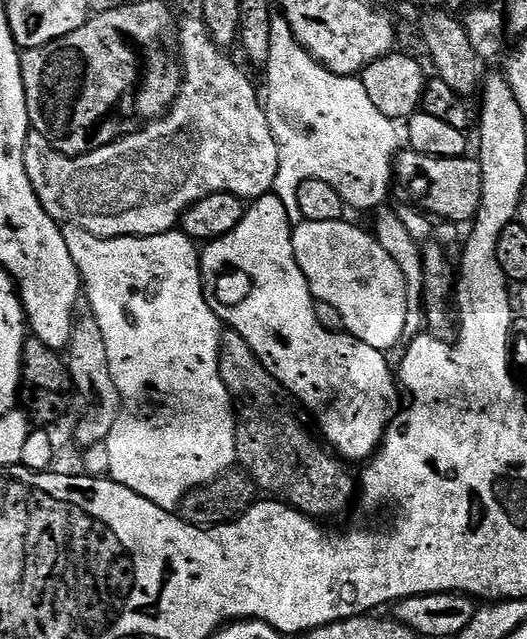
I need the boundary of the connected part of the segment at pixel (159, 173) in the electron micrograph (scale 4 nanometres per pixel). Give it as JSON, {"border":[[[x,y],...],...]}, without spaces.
{"border":[[[201,17],[186,18],[177,27],[178,30],[178,50],[180,55],[180,65],[182,68],[182,87],[178,93],[178,98],[174,101],[168,113],[141,128],[135,129],[132,134],[125,134],[123,138],[117,138],[112,144],[108,144],[99,150],[93,150],[90,154],[81,154],[78,158],[69,158],[59,150],[50,147],[47,138],[31,133],[26,140],[26,171],[32,180],[32,188],[36,196],[42,202],[42,207],[52,216],[54,221],[67,226],[79,226],[88,232],[92,232],[98,238],[147,238],[157,234],[166,234],[175,229],[181,223],[182,215],[186,213],[189,206],[194,206],[200,200],[204,200],[213,194],[235,194],[237,198],[243,200],[257,200],[264,195],[271,193],[274,189],[276,172],[278,171],[278,145],[274,139],[274,133],[270,127],[270,121],[266,119],[266,107],[260,94],[254,91],[254,86],[250,83],[250,78],[229,58],[227,51],[223,47],[217,46],[211,40],[210,33],[206,30],[206,24]]]}

